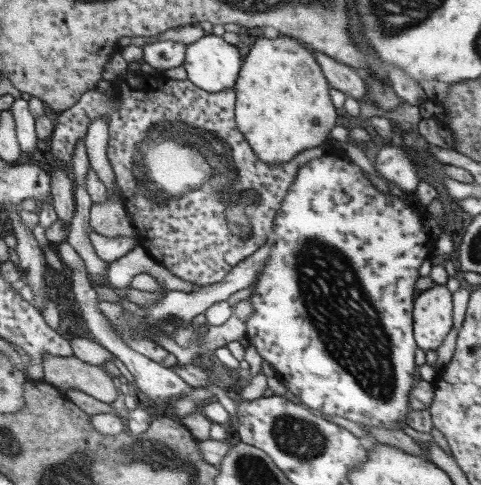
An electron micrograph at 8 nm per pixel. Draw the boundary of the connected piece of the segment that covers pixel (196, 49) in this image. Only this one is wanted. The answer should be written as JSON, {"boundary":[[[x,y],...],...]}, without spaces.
{"boundary":[[[205,35],[189,45],[186,62],[183,67],[187,71],[188,80],[195,83],[200,89],[207,90],[212,94],[234,89],[239,82],[244,60],[240,50],[232,44],[228,44],[222,36]]]}

